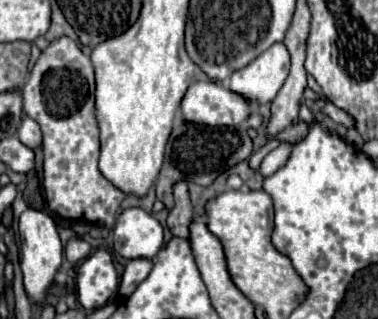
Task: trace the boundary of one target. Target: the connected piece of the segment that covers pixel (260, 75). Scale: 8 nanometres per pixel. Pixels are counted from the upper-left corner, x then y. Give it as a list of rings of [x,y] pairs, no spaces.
[[[274,43],[270,49],[260,53],[244,69],[238,69],[230,77],[230,91],[250,101],[250,107],[270,103],[280,91],[288,77],[290,55],[284,43]]]

